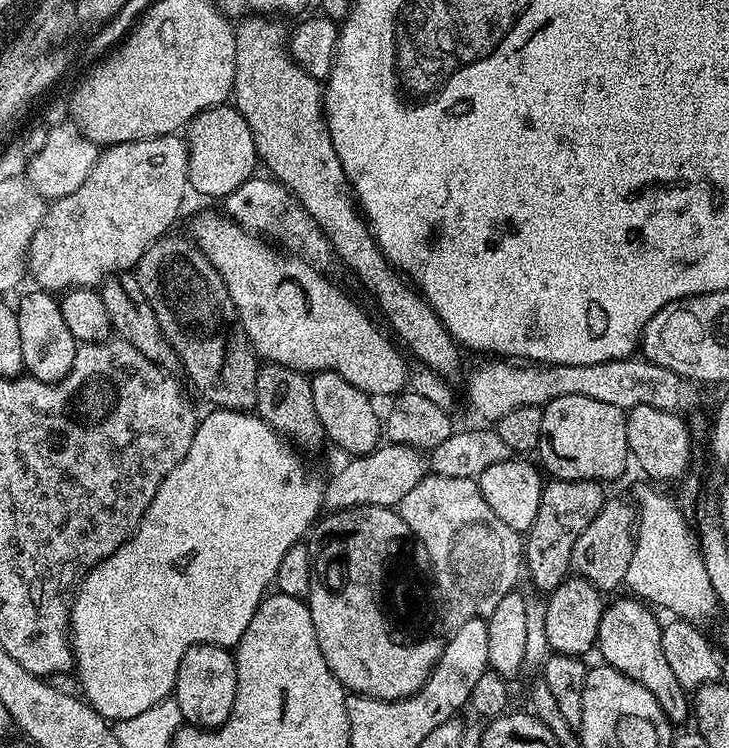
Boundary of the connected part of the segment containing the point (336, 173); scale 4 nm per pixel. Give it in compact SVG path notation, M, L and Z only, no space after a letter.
M249 14L235 25L234 66L236 69L231 99L234 101L234 107L242 114L242 118L246 118L246 126L250 126L250 134L254 134L254 146L259 163L263 167L265 164L272 171L269 173L287 186L288 191L316 219L316 223L320 225L320 231L327 236L331 249L334 252L341 252L344 256L352 256L352 266L357 278L368 286L369 292L376 299L381 310L388 315L388 324L396 331L395 339L409 353L412 351L419 363L437 372L449 384L459 385L459 380L460 383L462 380L462 372L460 376L461 349L438 318L436 311L380 253L380 247L376 245L363 215L358 211L357 201L350 195L350 185L342 170L342 162L334 150L328 122L324 119L324 89L321 81L315 80L309 72L296 65L289 48L289 29L287 27L284 29L284 24L280 20L283 19L272 14Z

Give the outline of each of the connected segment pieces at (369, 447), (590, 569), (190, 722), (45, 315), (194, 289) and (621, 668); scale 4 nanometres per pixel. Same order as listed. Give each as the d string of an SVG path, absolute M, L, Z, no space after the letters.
M317 372L311 377L314 394L314 411L329 441L333 440L349 457L365 456L377 448L382 440L382 416L376 413L373 397L367 396L358 386L350 386L342 374Z
M605 499L602 510L574 542L571 571L579 579L589 580L601 593L608 594L611 588L621 587L626 578L626 569L630 567L630 558L634 558L636 545L636 525L638 512L624 500Z
M192 644L190 650L186 650L186 654L182 654L182 662L178 662L174 698L178 702L178 710L182 710L185 725L193 728L221 728L226 722L226 718L230 718L230 710L234 710L234 698L237 690L236 657L229 649L217 644Z
M47 290L35 291L26 293L16 308L18 330L22 337L24 372L35 380L53 384L70 374L70 368L74 366L74 354L78 341L66 327L59 299Z
M169 234L154 241L150 250L142 254L134 269L138 286L142 294L146 294L146 302L150 302L150 310L154 310L154 318L158 318L162 334L176 351L179 367L184 367L184 372L188 375L187 383L192 383L217 409L252 412L258 398L258 374L261 365L256 353L252 351L248 335L240 325L240 316L230 298L230 290L226 282L222 282L222 274L218 274L204 251L196 247L191 239L183 240L176 235Z
M639 598L616 600L605 607L596 642L598 653L605 665L638 682L638 686L646 686L650 694L654 694L654 702L662 706L662 714L674 726L689 723L692 716L690 692L678 682L678 677L672 673L670 665L666 662L666 654L662 651L662 624L656 621L657 613L645 601Z

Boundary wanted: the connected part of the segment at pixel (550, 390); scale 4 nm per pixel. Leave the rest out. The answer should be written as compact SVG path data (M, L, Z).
M643 358L594 362L590 366L492 363L496 364L476 368L466 376L468 400L484 422L498 421L502 414L510 414L510 410L518 410L518 406L538 408L549 404L554 398L566 398L570 394L582 394L582 398L594 398L597 402L606 402L610 406L618 406L625 410L634 406L654 406L667 412L684 414L692 404L693 385L685 377L679 376L674 370L666 370L666 366L651 364Z

